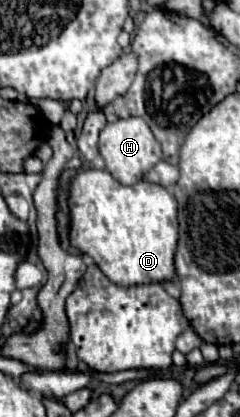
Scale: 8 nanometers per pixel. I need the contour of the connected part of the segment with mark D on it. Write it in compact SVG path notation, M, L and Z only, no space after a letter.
M79 170L69 182L69 242L91 256L115 284L133 286L173 280L173 254L179 238L177 202L159 184L119 184L107 170Z

